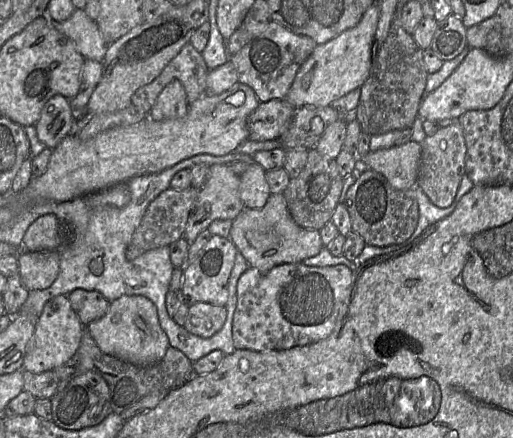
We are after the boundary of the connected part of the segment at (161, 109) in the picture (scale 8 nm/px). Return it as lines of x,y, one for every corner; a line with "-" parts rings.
173,80
159,94
148,116
155,121
179,119
186,116
188,101
181,81

